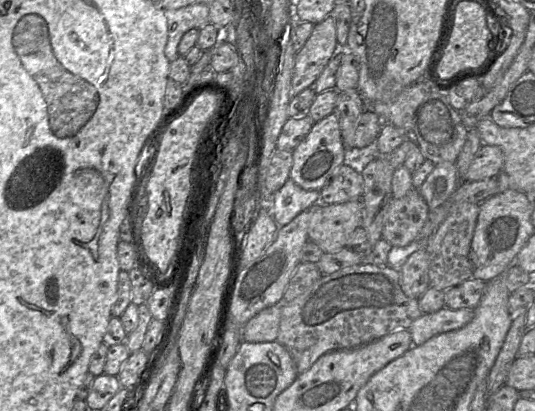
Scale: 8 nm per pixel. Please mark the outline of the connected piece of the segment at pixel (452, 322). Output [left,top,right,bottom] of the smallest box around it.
[409,307,474,346]

